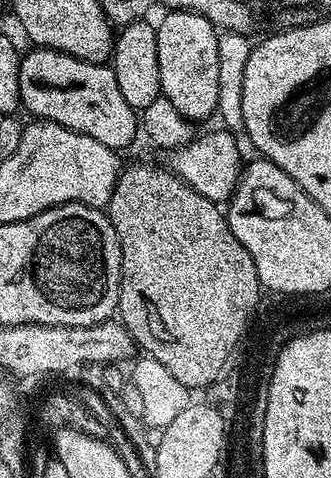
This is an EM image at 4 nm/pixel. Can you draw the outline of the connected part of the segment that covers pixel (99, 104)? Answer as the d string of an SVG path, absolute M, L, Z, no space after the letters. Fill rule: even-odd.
M36 47L33 53L25 52L20 58L20 104L29 109L36 119L53 121L67 129L90 135L90 139L98 139L98 143L106 143L106 147L117 151L124 148L138 137L138 113L122 99L122 91L118 91L118 79L114 75L111 64L95 65L89 61L78 59L74 55L66 55L57 49Z

